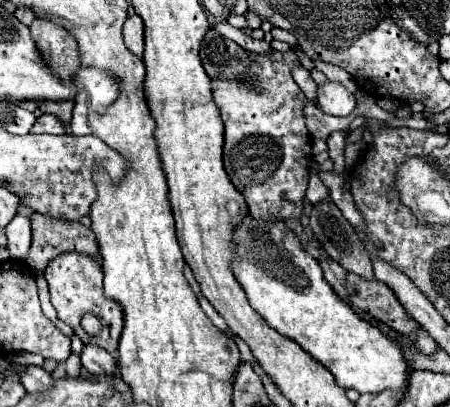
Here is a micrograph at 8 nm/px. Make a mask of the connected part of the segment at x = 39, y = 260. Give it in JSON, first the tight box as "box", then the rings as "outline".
{"box":[26,213,98,273],"outline":[[[34,213],[32,221],[32,247],[28,253],[26,263],[36,271],[42,273],[46,263],[56,257],[58,253],[78,251],[86,255],[98,255],[98,239],[90,227],[84,227],[80,221],[60,221],[54,217],[46,217]]]}

